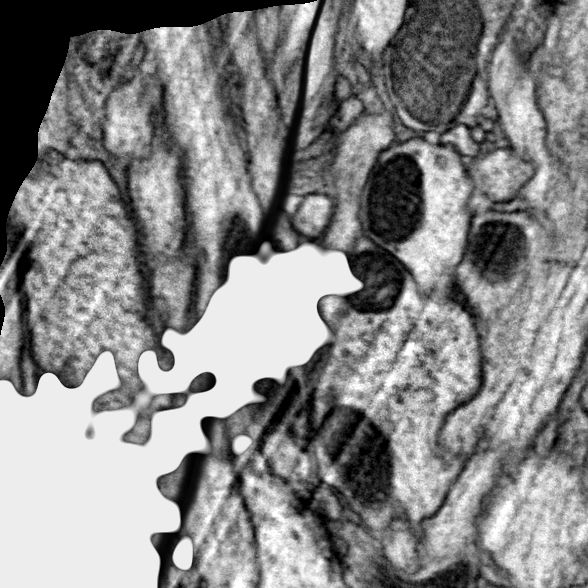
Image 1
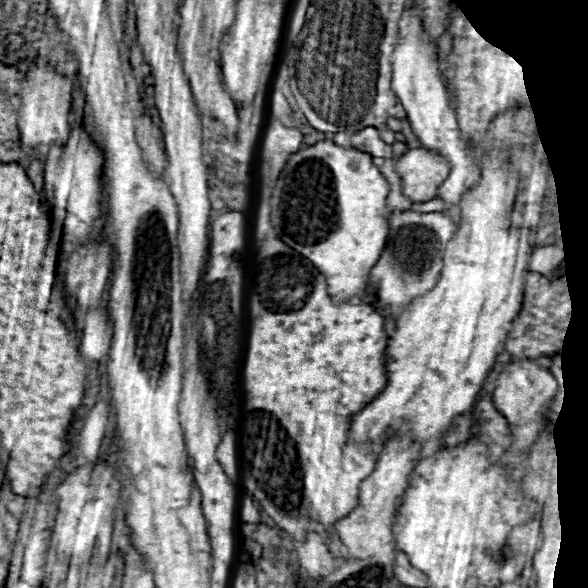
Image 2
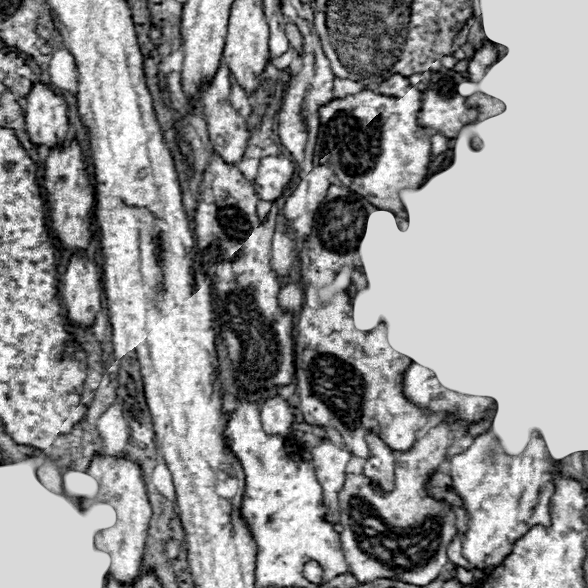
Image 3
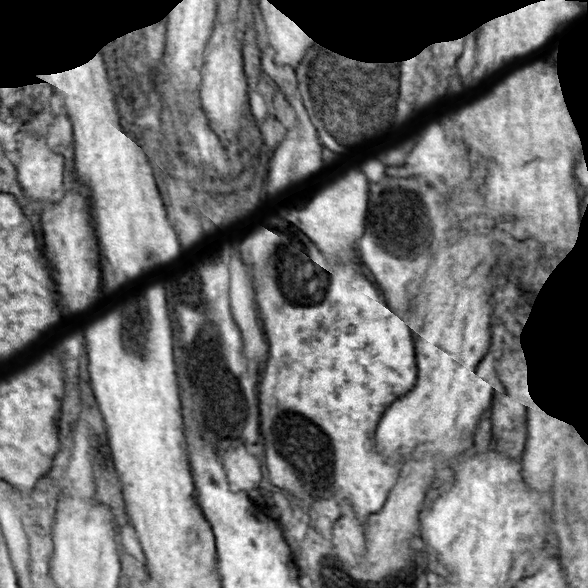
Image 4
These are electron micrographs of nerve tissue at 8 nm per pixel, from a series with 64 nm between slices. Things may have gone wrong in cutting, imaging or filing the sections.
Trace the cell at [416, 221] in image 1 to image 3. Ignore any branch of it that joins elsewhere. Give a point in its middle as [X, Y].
[378, 149]

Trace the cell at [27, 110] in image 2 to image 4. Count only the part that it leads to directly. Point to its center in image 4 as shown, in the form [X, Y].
[41, 178]

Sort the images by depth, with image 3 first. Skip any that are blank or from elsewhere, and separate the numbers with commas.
3, 4, 1, 2

